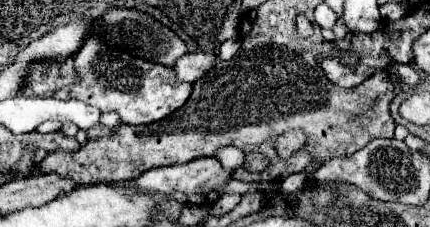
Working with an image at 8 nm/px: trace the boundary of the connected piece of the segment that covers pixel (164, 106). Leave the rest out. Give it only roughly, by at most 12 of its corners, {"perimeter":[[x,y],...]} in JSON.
{"perimeter":[[89,36],[53,94],[151,124],[185,104],[173,68]]}

